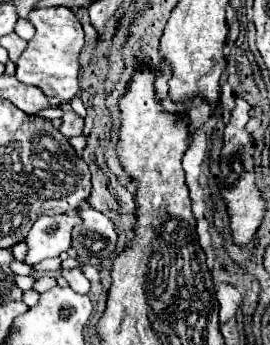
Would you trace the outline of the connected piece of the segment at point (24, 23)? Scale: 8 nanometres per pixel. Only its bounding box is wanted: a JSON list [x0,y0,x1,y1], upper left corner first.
[16,18,36,42]

